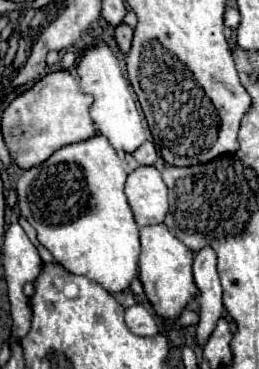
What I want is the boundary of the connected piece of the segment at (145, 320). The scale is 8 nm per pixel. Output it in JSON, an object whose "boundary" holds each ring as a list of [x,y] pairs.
{"boundary":[[[141,304],[125,308],[125,324],[137,336],[153,336],[159,332],[159,326],[153,314],[147,312],[147,308]]]}

